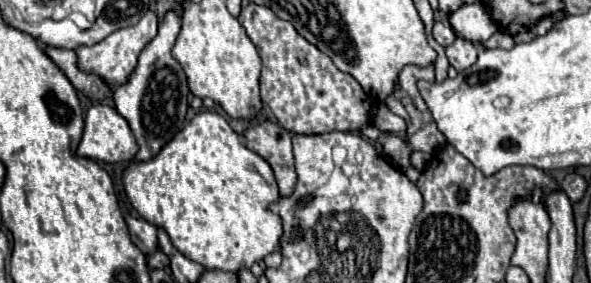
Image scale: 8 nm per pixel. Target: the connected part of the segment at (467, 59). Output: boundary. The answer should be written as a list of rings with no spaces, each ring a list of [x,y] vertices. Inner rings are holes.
[[[458,36],[448,48],[446,48],[446,56],[450,60],[450,66],[454,66],[458,72],[470,68],[476,58],[478,58],[478,46],[474,46],[470,40]]]

